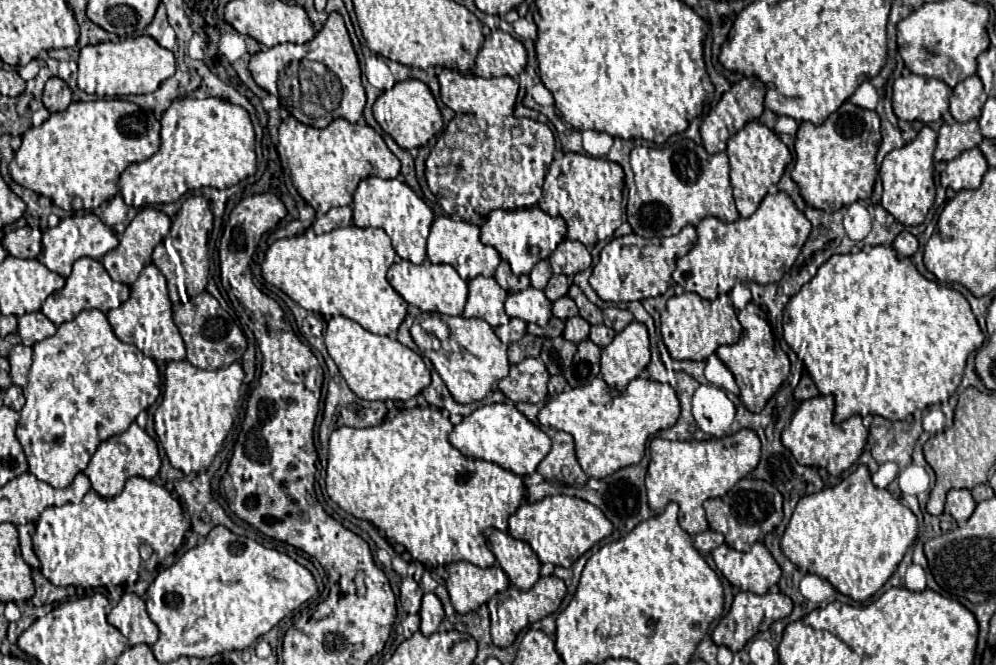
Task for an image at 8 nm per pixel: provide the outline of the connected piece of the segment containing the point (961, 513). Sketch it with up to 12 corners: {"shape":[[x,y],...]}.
{"shape":[[969,490],[947,494],[947,512],[965,524],[977,502]]}

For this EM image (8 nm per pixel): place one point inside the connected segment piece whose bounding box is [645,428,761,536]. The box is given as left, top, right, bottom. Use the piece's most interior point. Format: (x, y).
(688, 473)

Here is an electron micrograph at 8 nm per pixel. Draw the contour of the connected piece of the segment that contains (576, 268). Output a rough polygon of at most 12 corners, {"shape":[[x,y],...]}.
{"shape":[[575,240],[557,250],[565,264],[552,264],[554,274],[577,274],[591,266],[589,250]]}

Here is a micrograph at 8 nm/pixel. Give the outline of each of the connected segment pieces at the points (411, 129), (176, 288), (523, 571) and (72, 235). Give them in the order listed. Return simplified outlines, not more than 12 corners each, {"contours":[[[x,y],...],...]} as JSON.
{"contours":[[[397,82],[373,116],[405,150],[443,130],[429,86]],[[203,196],[179,208],[153,264],[173,304],[206,290],[213,212]],[[497,528],[485,536],[519,590],[537,582],[541,562],[527,542]],[[93,212],[43,232],[39,260],[67,278],[75,260],[103,258],[115,232]]]}

